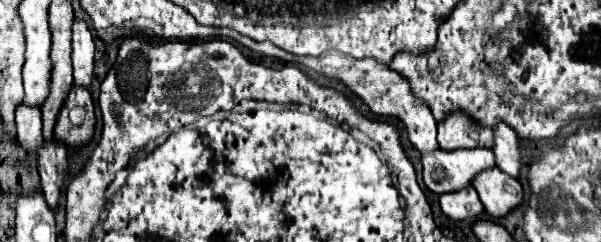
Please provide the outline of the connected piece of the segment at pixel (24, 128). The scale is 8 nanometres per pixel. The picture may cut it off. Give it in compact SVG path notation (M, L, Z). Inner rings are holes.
M20 103L16 107L16 129L18 129L18 141L20 145L36 153L36 143L40 143L42 137L42 113L38 107L28 107L26 103Z

